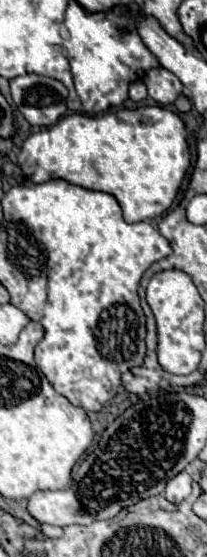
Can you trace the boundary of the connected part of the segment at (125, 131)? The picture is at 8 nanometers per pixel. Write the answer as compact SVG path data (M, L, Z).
M141 106L135 110L119 108L93 118L83 114L67 114L57 124L29 136L17 156L17 164L27 184L65 180L85 190L107 192L117 198L125 222L141 222L161 216L173 204L191 160L185 134L183 120L175 112L161 106Z

